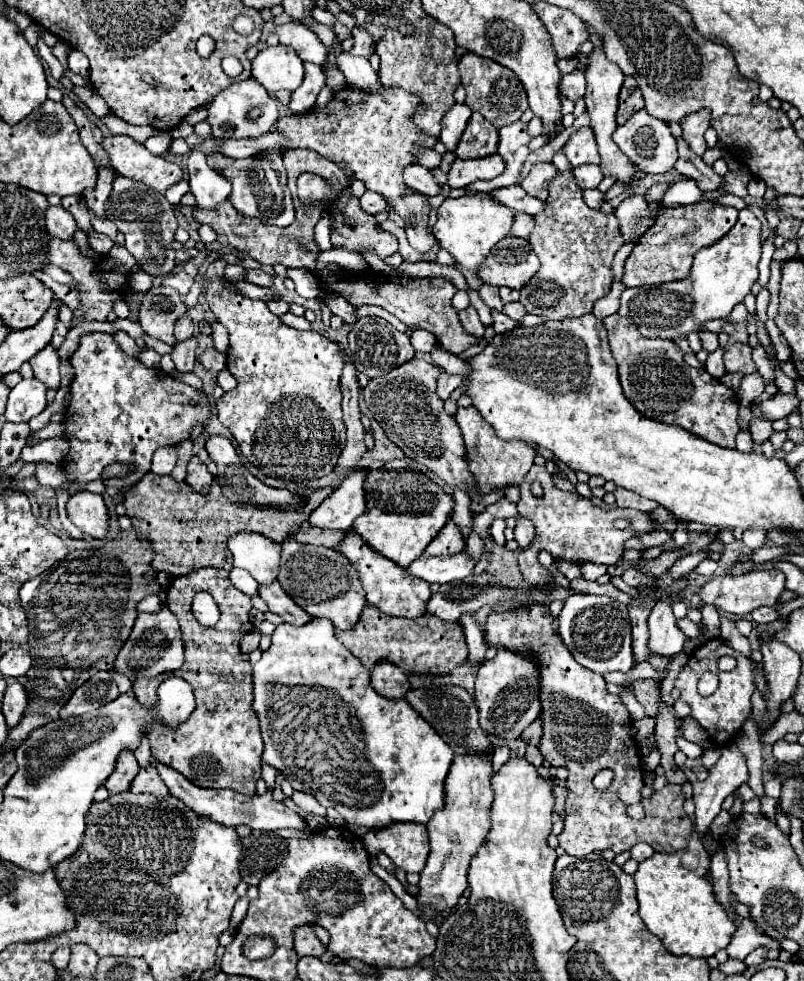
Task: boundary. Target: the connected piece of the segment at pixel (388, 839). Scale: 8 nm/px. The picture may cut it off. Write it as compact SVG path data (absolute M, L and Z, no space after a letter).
M393 823L391 827L371 831L363 837L363 843L371 855L383 851L407 873L419 873L429 855L427 829L417 823Z

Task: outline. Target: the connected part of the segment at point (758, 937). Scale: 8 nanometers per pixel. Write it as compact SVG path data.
M737 917L739 923L737 923L737 931L731 939L731 943L727 945L727 953L731 959L739 959L743 961L753 949L757 947L767 947L770 950L780 950L780 942L763 935L761 931L757 931L755 923L749 921L749 919L741 919Z

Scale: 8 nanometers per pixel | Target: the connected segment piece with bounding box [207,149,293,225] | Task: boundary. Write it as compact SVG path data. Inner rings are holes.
M275 149L263 151L265 157L247 157L247 159L231 159L221 153L213 153L207 157L207 165L227 177L233 185L233 191L229 195L229 201L235 205L235 209L247 217L263 217L267 223L273 225L289 225L293 221L293 205L291 205L291 193L287 187L287 171L281 161L281 153L275 153ZM267 199L279 199L279 205L283 205L283 211L279 217L273 217L273 211L265 207Z

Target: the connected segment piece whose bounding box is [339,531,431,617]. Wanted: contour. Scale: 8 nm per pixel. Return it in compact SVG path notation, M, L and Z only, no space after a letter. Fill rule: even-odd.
M355 531L347 533L347 537L339 545L339 551L355 565L355 569L359 573L359 579L363 583L363 589L367 593L367 603L369 605L375 605L383 613L395 615L395 617L419 617L419 615L425 613L425 603L431 597L429 583L407 575L403 567L399 567L397 563L393 563L393 561L385 559L383 555L375 553L369 545L363 543L363 539Z

